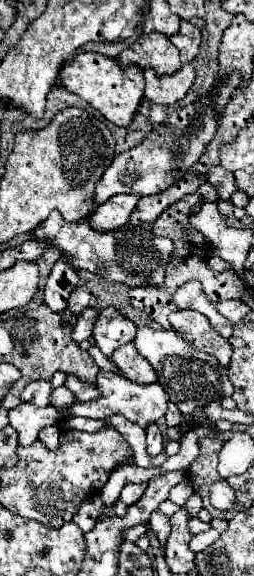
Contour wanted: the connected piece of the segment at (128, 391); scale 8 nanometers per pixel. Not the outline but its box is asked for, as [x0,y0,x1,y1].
[68,370,168,426]

